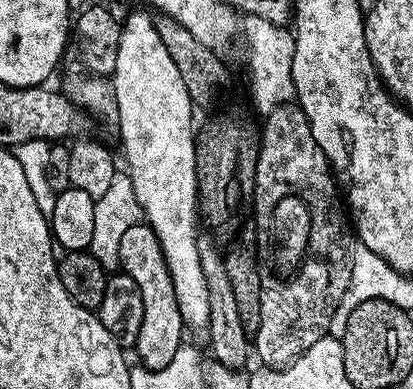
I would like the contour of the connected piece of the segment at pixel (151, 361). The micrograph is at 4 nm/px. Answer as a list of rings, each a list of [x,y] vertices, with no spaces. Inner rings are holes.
[[[141,221],[123,234],[120,267],[123,274],[134,277],[138,289],[142,289],[142,330],[138,333],[134,354],[148,370],[157,371],[174,361],[174,353],[178,353],[182,345],[183,339],[180,338],[186,332],[186,324],[179,309],[170,269],[164,260],[162,245],[147,222]]]

